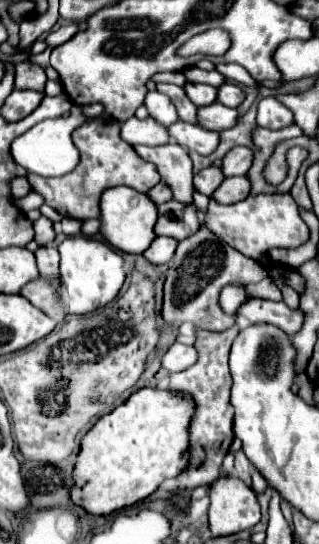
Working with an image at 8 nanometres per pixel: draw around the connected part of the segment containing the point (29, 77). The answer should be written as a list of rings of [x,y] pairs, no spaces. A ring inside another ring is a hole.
[[[28,60],[16,64],[16,88],[18,90],[44,92],[44,84],[46,84],[46,74],[42,66],[32,64]]]

